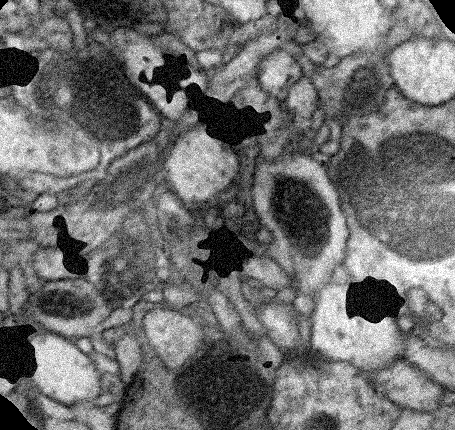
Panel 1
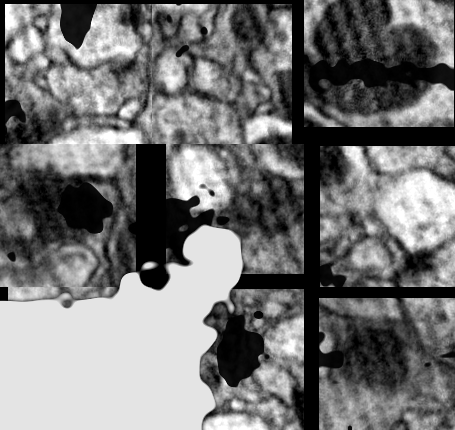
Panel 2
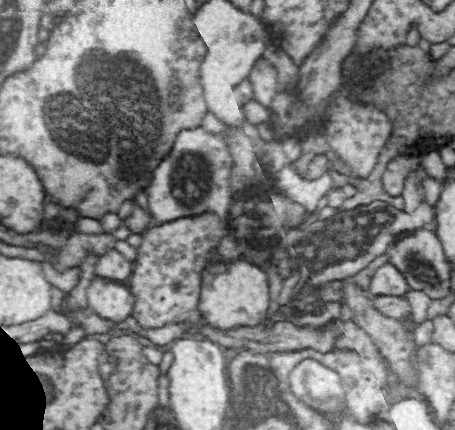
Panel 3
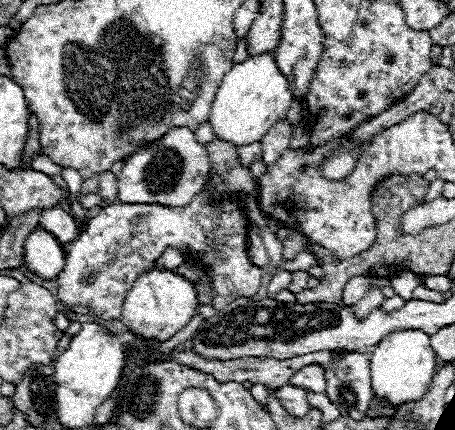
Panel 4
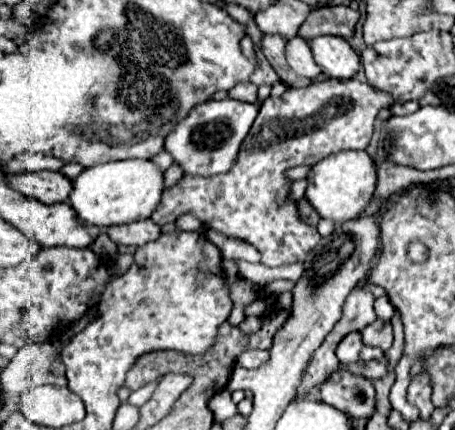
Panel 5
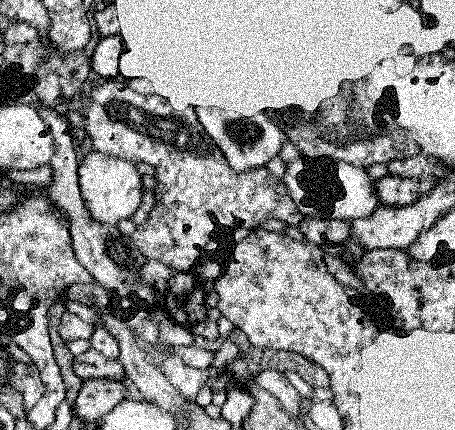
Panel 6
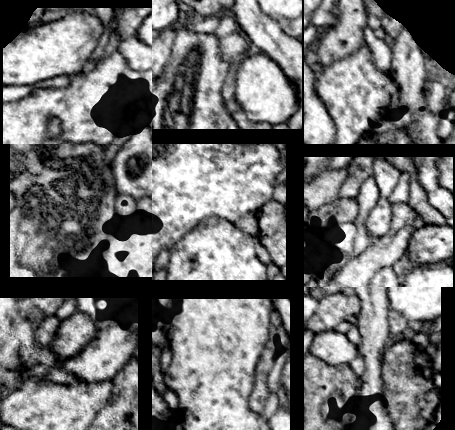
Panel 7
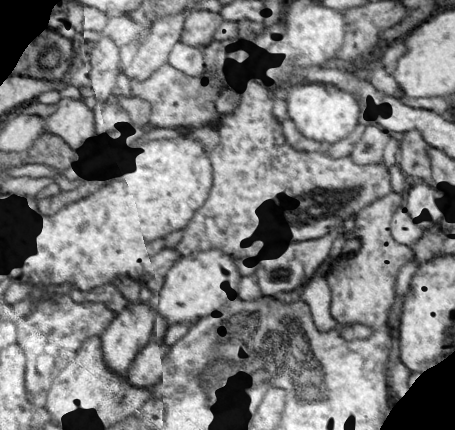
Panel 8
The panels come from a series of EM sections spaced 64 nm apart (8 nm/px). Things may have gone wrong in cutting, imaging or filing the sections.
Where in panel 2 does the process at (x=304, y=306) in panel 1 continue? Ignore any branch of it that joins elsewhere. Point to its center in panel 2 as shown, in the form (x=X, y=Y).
(x=373, y=226)

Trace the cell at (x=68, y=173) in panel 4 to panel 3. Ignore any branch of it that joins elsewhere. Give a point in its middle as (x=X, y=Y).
(x=111, y=220)

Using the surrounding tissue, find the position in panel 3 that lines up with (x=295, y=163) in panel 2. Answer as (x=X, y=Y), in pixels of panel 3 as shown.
(x=215, y=194)

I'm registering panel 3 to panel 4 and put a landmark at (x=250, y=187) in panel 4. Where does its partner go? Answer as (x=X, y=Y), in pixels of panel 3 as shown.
(x=254, y=128)

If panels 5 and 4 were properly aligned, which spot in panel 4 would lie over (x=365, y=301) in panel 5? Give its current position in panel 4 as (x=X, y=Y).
(x=259, y=375)

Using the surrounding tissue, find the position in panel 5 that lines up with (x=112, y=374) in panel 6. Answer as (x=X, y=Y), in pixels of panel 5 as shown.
(x=342, y=374)

